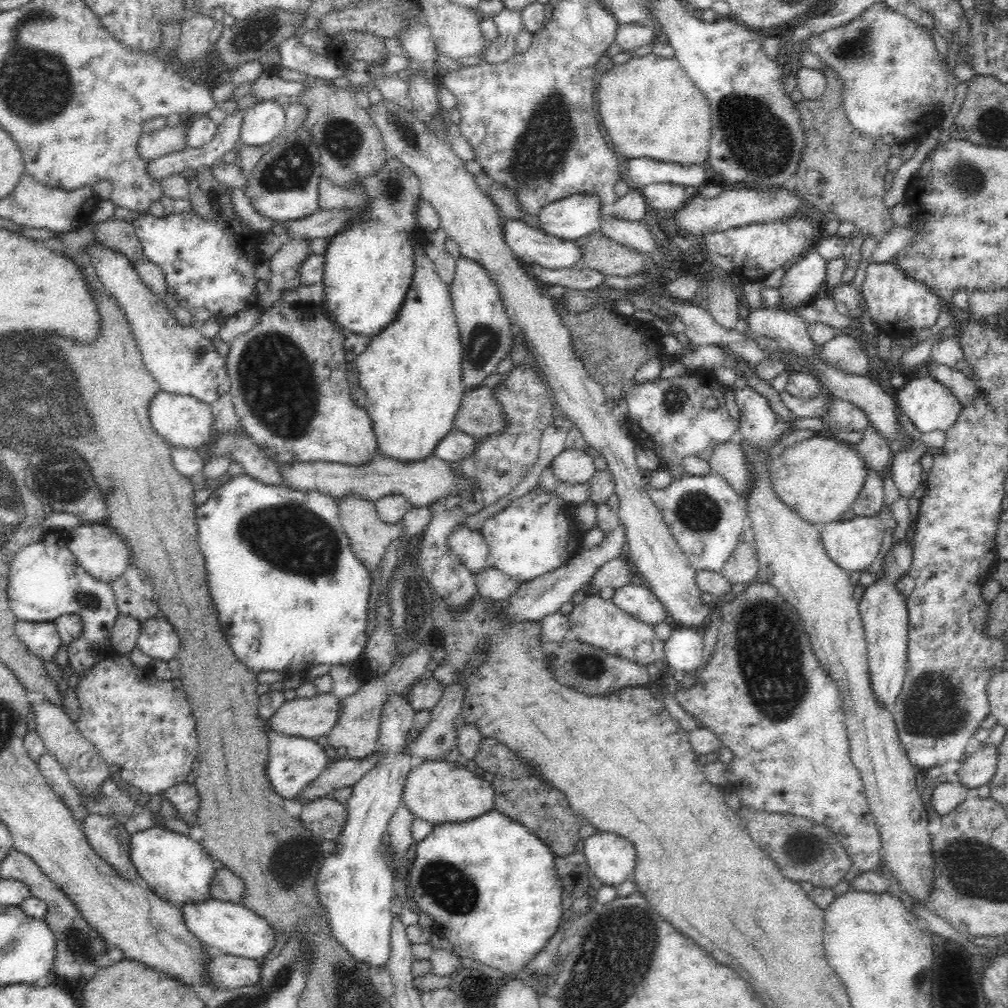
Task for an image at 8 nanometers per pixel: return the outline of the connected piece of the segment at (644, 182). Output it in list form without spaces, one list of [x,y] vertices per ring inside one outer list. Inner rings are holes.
[[[642,157],[628,160],[628,176],[632,180],[631,188],[640,190],[652,183],[699,187],[709,182],[705,165],[690,164],[684,166],[673,162],[662,162],[653,158]]]

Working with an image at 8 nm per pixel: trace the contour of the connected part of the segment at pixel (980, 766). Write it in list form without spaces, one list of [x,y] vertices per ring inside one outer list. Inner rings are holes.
[[[982,743],[973,753],[966,752],[959,770],[959,782],[967,788],[973,789],[988,785],[996,771],[997,746]]]

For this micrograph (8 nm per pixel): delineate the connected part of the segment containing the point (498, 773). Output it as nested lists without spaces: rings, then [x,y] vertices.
[[[481,739],[475,762],[478,768],[494,775],[491,788],[495,809],[540,837],[555,855],[562,856],[576,851],[578,831],[587,821],[574,814],[566,801],[566,795],[551,788],[546,782],[541,782],[531,766],[527,766],[526,762],[517,758],[515,752],[494,739]]]

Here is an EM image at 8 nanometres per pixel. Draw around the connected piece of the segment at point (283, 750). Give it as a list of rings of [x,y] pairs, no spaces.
[[[266,724],[266,733],[267,733],[267,740],[268,745],[269,745],[269,762],[267,763],[267,778],[269,781],[269,784],[271,785],[271,788],[275,791],[275,794],[278,794],[280,797],[282,797],[284,800],[294,800],[298,799],[300,794],[310,786],[310,784],[314,784],[314,780],[318,780],[318,776],[322,774],[322,772],[329,767],[330,763],[330,756],[331,752],[327,750],[326,748],[321,748],[318,745],[318,742],[316,739],[309,739],[309,738],[302,738],[302,737],[287,737],[286,735],[282,735],[276,731],[272,731],[272,729],[267,729],[267,724]]]

